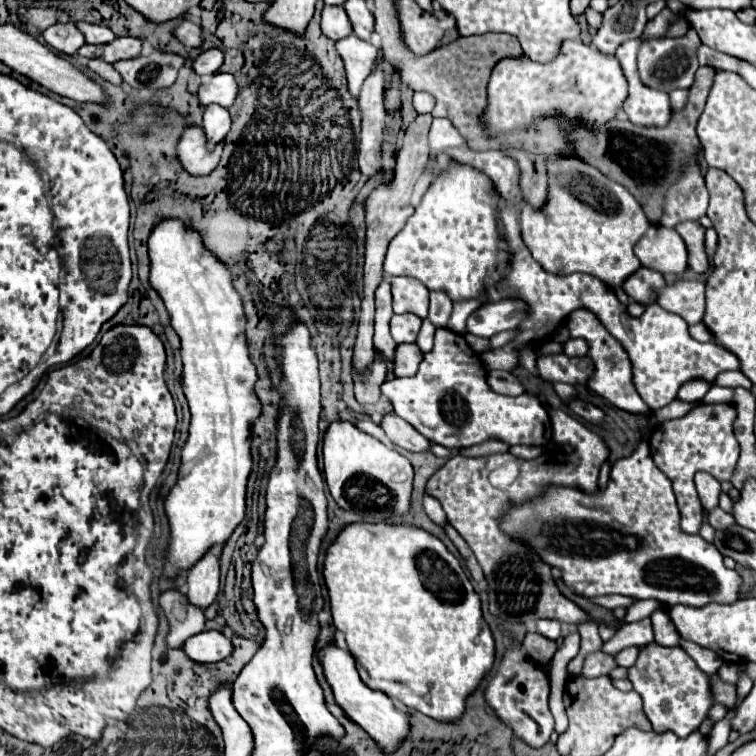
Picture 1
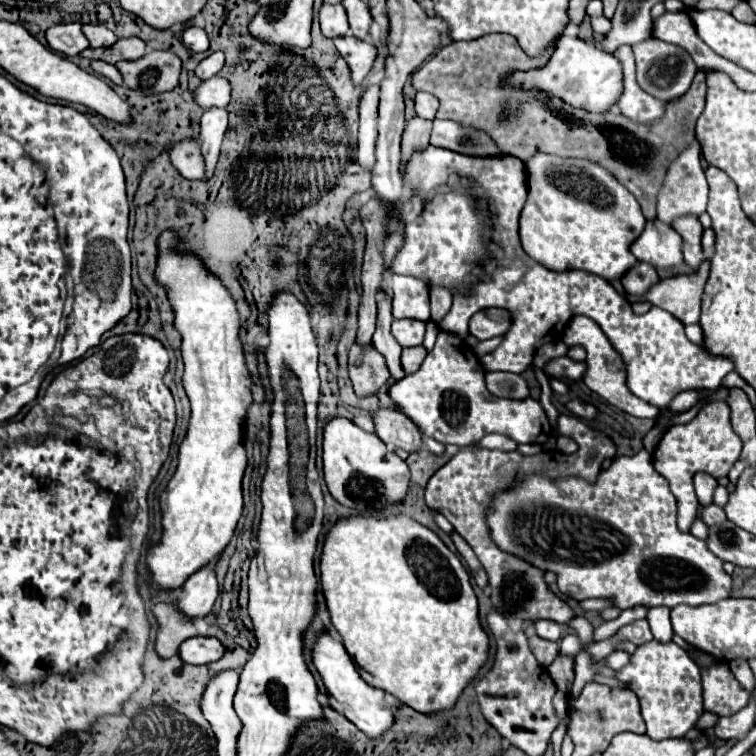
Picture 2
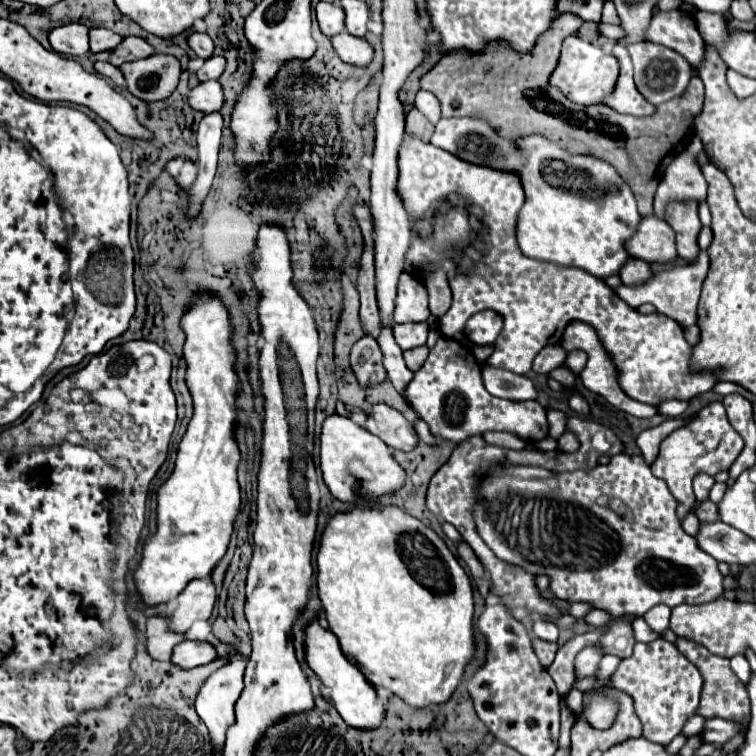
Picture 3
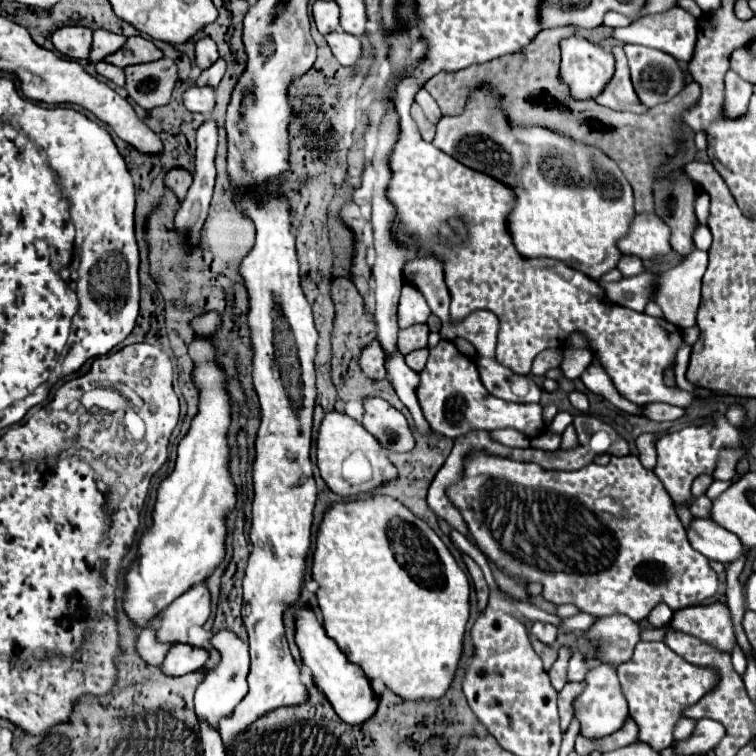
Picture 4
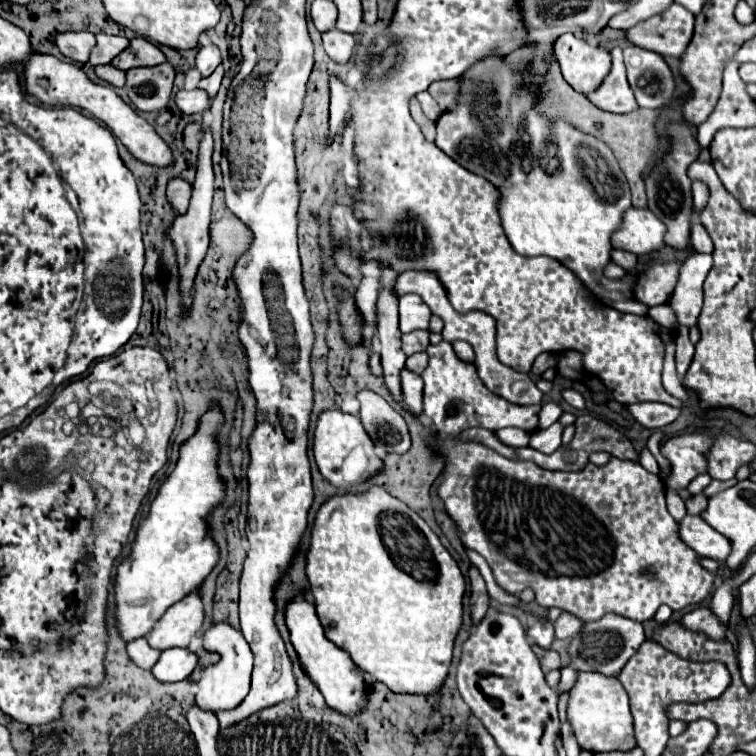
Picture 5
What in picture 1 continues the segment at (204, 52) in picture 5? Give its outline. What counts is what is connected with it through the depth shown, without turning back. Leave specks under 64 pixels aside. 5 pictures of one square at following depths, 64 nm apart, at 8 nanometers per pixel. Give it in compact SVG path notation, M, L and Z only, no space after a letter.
M180 20L180 22L174 26L172 34L174 34L186 48L196 48L196 46L200 46L200 42L202 42L200 28L198 28L196 24L192 24L190 20Z

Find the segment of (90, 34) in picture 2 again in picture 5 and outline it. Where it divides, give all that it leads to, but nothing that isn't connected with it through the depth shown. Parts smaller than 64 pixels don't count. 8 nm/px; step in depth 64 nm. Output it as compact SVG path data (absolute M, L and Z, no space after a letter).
M96 34L96 46L90 54L90 64L108 64L114 56L118 56L128 46L126 36L110 36L110 34Z

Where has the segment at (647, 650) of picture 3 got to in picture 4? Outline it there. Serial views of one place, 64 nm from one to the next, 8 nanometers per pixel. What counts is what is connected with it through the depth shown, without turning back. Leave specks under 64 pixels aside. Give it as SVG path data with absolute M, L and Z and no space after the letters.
M638 642L634 656L618 666L618 680L628 700L632 718L640 728L638 740L648 742L658 752L672 744L674 726L682 718L684 710L696 704L714 686L712 672L686 662L664 642Z

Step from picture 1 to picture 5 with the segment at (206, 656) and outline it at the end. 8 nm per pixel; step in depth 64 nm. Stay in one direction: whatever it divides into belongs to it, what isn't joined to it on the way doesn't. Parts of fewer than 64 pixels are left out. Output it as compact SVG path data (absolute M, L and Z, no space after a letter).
M170 648L164 650L156 666L152 668L152 674L160 682L178 682L192 674L192 670L198 666L198 656L190 652L188 648Z

